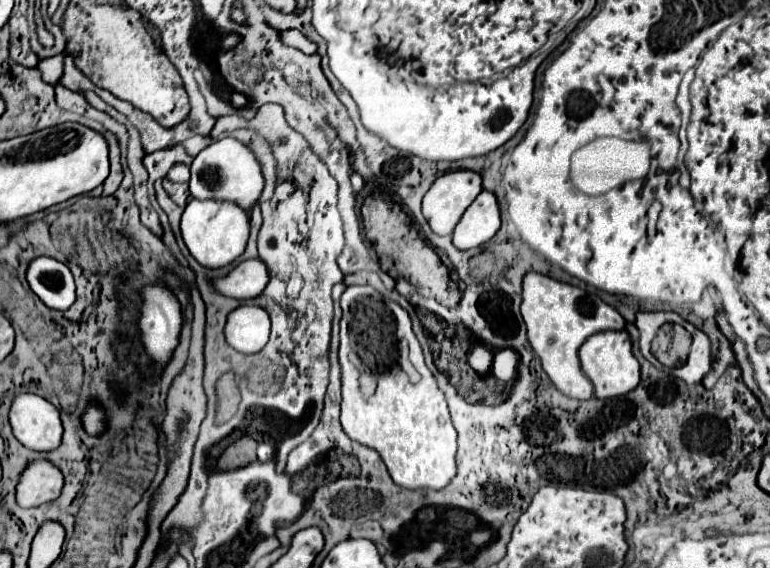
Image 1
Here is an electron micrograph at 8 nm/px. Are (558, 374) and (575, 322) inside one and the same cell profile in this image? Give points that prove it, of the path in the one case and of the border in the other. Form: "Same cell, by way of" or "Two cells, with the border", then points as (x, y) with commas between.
Same cell, by way of (562, 370)

